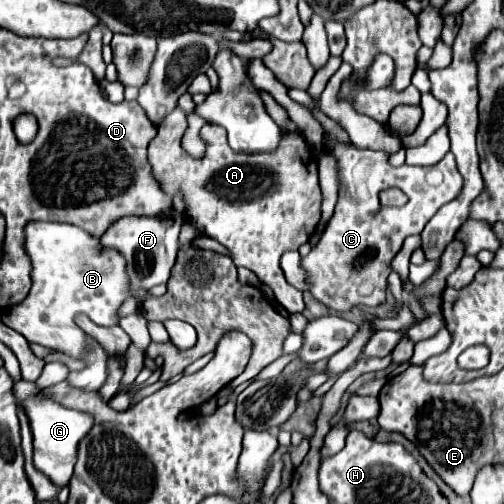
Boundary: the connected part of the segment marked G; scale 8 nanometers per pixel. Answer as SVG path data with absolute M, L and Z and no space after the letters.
M25 380L15 382L13 394L17 398L17 404L25 408L25 414L31 424L35 468L39 472L43 472L59 488L67 486L73 476L73 466L75 466L79 442L91 432L91 426L95 422L93 414L87 414L87 412L75 410L75 408L65 408L63 404L55 402L51 396L43 394L43 390L35 382L25 382Z

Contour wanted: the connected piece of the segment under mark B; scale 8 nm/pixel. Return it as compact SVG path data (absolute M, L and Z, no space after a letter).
M27 222L23 248L31 260L31 290L27 298L11 306L3 314L3 322L23 334L29 342L53 348L67 354L73 360L85 362L83 370L73 370L67 382L81 390L99 392L109 376L109 352L83 328L75 324L79 314L85 314L97 326L119 324L119 308L125 300L135 298L139 302L149 300L149 290L133 290L127 278L127 262L117 250L103 250L101 238L91 232L59 222Z

